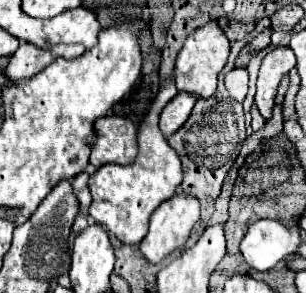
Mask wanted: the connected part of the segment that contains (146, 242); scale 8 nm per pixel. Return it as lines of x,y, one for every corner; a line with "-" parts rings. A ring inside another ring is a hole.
176,193
164,201
150,217
150,231
138,245
144,259
152,265
186,245
194,223
200,219
200,203
196,197

